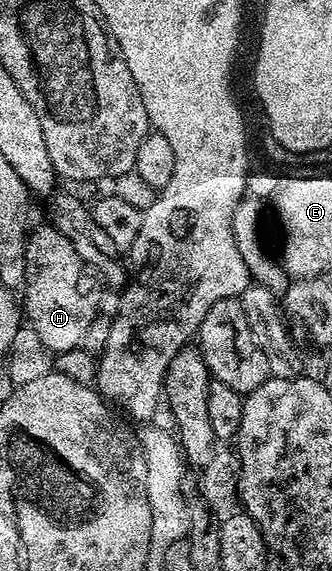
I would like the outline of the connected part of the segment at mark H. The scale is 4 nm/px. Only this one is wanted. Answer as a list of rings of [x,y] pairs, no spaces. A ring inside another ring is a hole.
[[[44,225],[27,235],[27,278],[21,295],[27,298],[25,319],[49,350],[60,353],[82,348],[89,323],[100,314],[100,276],[96,275],[79,250],[56,227]]]

